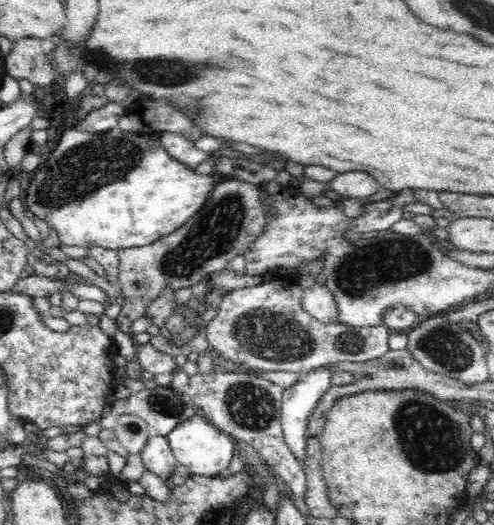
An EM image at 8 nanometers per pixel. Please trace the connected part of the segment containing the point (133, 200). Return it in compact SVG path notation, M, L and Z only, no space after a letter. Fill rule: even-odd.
M80 123L64 128L60 140L46 163L34 172L27 185L24 205L56 230L61 245L120 249L144 247L176 231L182 221L188 221L203 205L220 180L215 175L198 175L194 169L180 163L152 136L122 131L118 127L102 133L81 129Z

